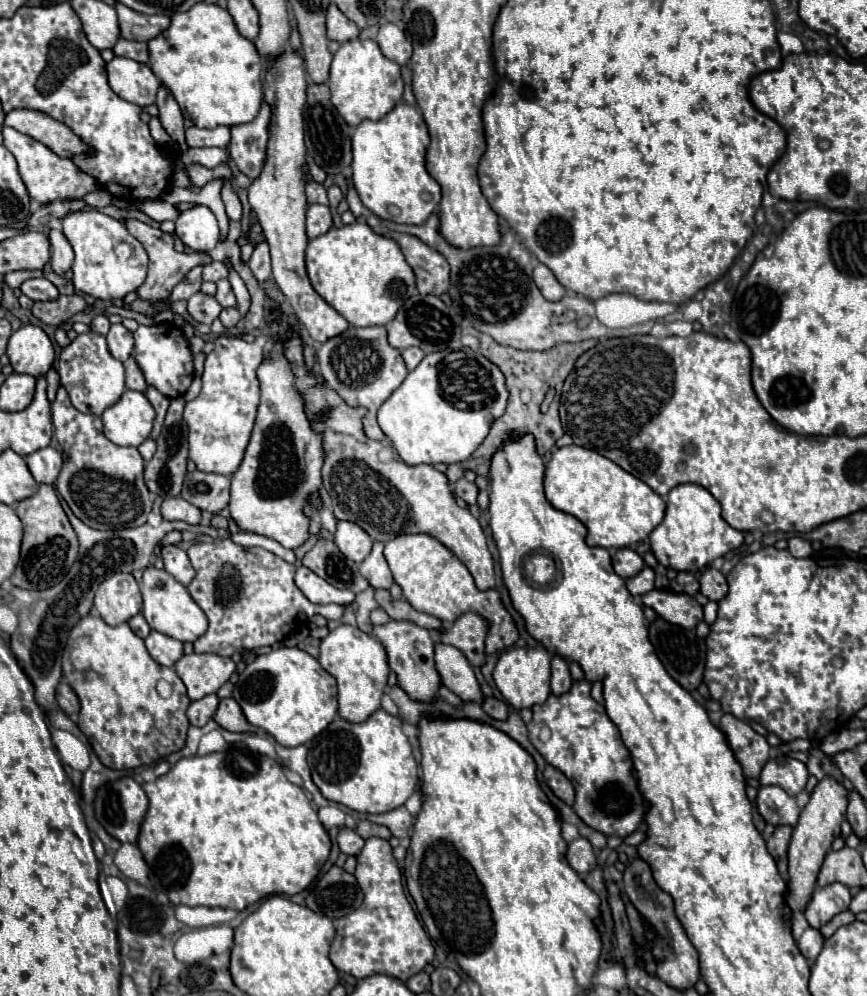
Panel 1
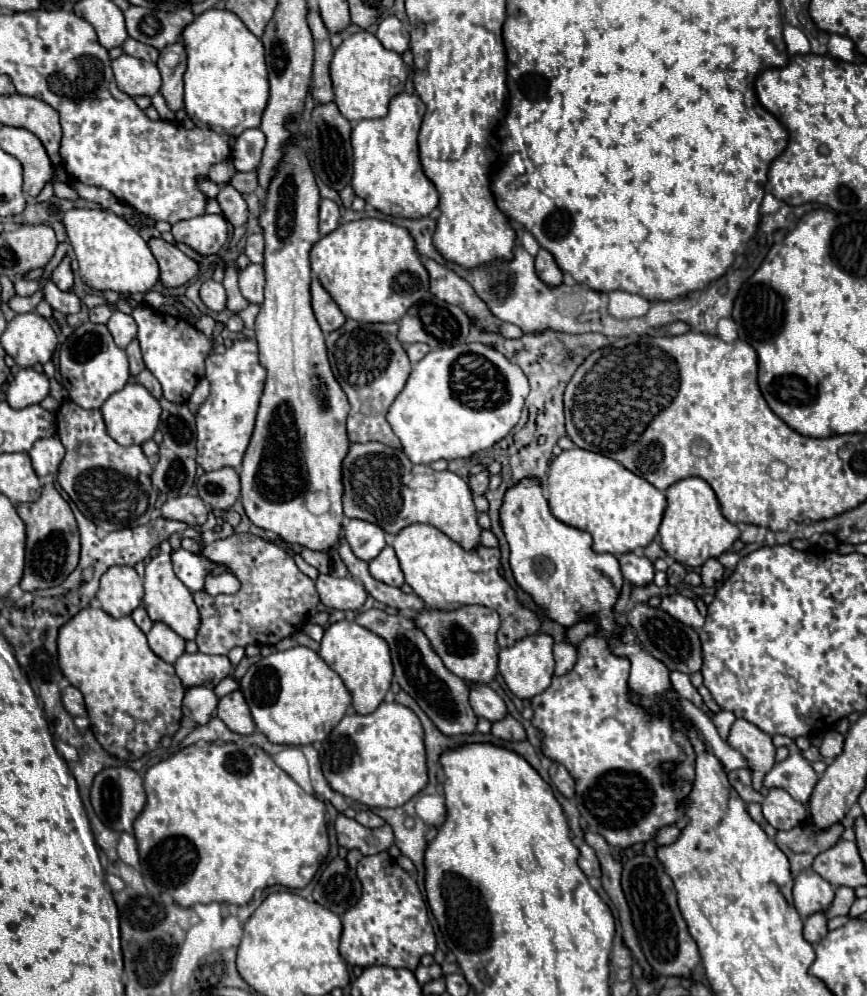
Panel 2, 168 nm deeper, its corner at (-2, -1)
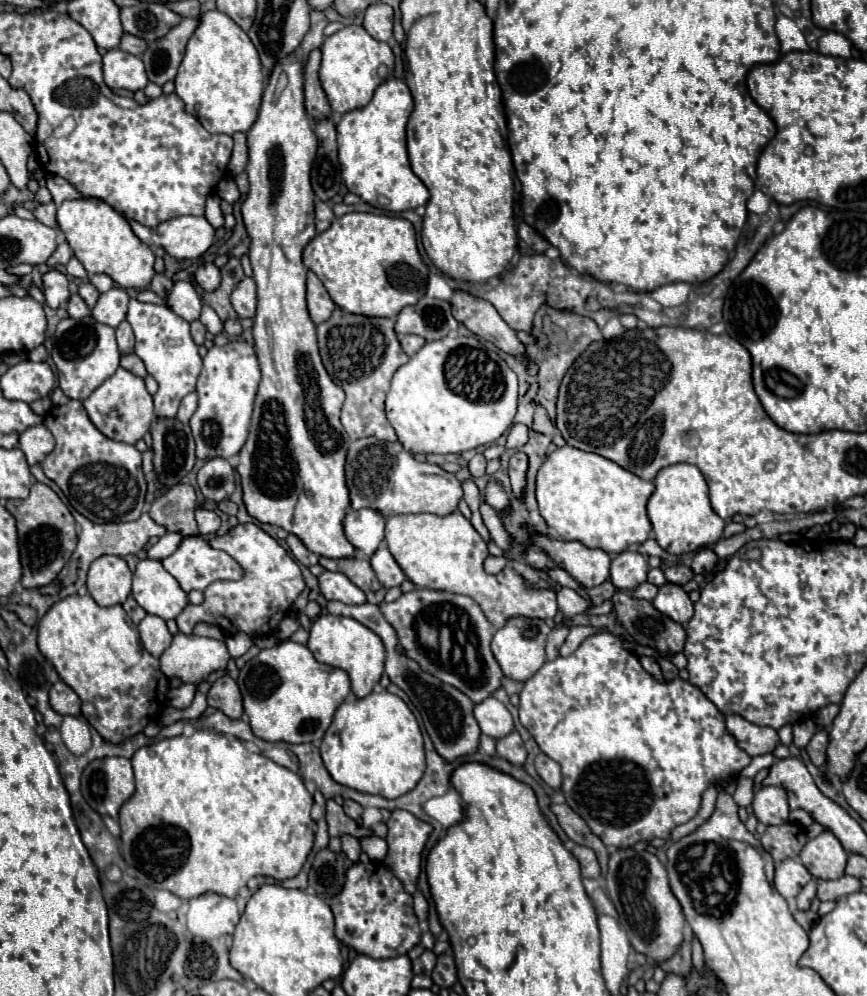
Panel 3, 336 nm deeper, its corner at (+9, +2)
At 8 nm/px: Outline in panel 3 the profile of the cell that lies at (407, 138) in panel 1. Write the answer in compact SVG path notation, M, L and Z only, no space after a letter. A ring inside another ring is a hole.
M390 78L378 86L370 104L344 114L336 126L338 158L346 188L370 206L386 212L416 210L430 198L426 186L412 172L406 154L406 122L412 108L414 102L408 86L402 80Z

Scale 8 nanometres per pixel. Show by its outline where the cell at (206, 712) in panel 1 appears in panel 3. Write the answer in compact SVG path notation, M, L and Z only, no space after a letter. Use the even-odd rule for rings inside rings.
M182 684L178 688L170 688L168 692L168 702L174 708L188 708L194 700L196 694L196 686L194 684Z

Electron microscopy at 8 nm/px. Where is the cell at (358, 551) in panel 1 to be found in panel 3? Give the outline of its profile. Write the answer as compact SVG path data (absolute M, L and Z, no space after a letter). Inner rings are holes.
M368 508L348 510L344 518L344 534L356 550L370 558L384 538L384 518Z

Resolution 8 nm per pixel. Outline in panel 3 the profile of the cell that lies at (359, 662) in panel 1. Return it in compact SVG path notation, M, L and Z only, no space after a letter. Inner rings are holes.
M332 614L318 616L312 624L310 640L306 646L310 648L310 652L314 654L318 662L334 666L334 668L342 668L348 674L352 684L352 694L356 698L368 696L384 672L386 652L384 652L382 640L372 630L368 630L366 626L362 626L360 622L352 618L332 616Z

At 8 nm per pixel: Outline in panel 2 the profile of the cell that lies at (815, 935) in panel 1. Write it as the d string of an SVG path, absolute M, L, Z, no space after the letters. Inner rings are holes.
M823 911L813 913L805 919L805 939L809 943L817 943L821 937L827 935L827 917Z

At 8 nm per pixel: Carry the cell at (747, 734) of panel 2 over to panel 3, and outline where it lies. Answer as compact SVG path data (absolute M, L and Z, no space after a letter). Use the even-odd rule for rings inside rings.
M738 714L726 716L726 728L736 738L738 748L742 748L748 756L774 752L774 748L780 744L776 730L768 726L756 726Z

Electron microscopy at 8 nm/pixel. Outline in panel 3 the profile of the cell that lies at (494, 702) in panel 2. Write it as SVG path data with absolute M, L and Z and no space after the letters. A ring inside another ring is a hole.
M486 698L478 704L474 704L474 716L480 724L480 730L488 736L502 738L504 734L514 730L514 722L510 712L506 710L506 706L502 702L498 702L496 698Z

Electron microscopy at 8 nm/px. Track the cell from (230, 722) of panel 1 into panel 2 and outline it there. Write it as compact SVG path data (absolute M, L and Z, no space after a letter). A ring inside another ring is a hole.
M239 689L219 699L217 715L235 733L251 735L255 731L255 723L253 723L249 705L247 705L247 701Z

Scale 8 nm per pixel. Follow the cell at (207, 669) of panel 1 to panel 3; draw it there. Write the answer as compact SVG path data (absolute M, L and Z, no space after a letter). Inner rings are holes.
M176 634L170 648L160 656L160 668L166 678L200 684L212 672L226 668L228 660L230 656L224 642L194 634Z

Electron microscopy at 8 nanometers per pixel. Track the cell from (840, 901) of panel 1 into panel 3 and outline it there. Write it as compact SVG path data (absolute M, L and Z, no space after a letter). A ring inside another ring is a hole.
M788 858L784 860L778 868L776 868L776 876L774 876L774 886L778 888L778 892L790 900L796 898L798 892L812 880L808 868L798 860L798 858Z

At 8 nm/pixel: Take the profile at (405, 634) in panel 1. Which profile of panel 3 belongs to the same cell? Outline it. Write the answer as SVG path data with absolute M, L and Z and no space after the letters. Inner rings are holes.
M328 602L328 612L336 614L336 616L354 618L354 620L358 620L360 624L364 624L366 628L370 628L372 632L376 632L382 638L384 648L386 648L386 674L388 674L388 678L398 688L402 688L408 694L408 698L412 700L412 704L418 708L418 712L422 714L422 720L424 720L424 728L426 728L428 736L432 738L436 752L444 760L454 760L458 756L472 754L472 752L478 750L480 728L478 728L478 722L476 722L476 718L472 714L474 702L466 694L462 694L460 690L456 690L454 686L448 686L448 684L440 682L436 676L424 672L420 668L420 664L416 660L412 660L400 648L396 630L386 622L386 618L382 616L382 612L380 612L378 606L374 606L374 604L348 606L348 604L342 604L342 602ZM370 618L374 618L374 620L370 620Z

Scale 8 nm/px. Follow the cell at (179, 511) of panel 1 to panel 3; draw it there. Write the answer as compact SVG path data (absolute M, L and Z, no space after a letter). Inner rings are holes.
M188 484L174 486L166 494L158 496L150 508L150 516L154 522L182 536L200 534L194 520L194 512L196 512L196 492Z

